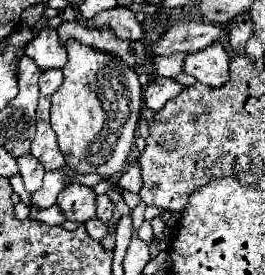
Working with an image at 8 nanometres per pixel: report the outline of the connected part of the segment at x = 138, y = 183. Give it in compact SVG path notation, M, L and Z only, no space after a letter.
M138 163L130 165L130 167L122 173L118 185L124 187L124 189L128 189L128 191L134 191L134 193L140 191L140 187L142 187L142 177L140 177L140 167L138 167Z

